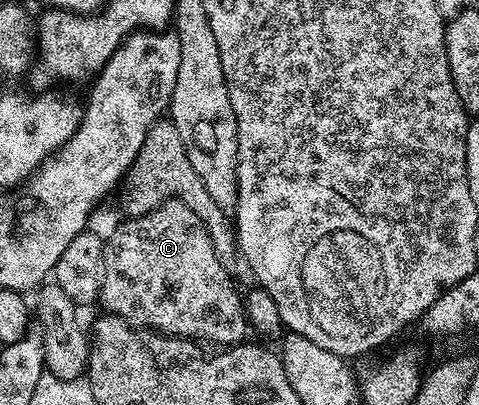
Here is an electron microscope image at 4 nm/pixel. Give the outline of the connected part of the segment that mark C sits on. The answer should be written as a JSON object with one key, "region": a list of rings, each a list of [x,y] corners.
{"region":[[[165,201],[155,211],[124,222],[117,234],[105,242],[100,308],[122,317],[138,329],[153,329],[171,337],[188,339],[194,343],[210,341],[213,347],[228,347],[246,340],[247,322],[242,294],[237,294],[234,278],[219,263],[207,227],[181,201]]]}

